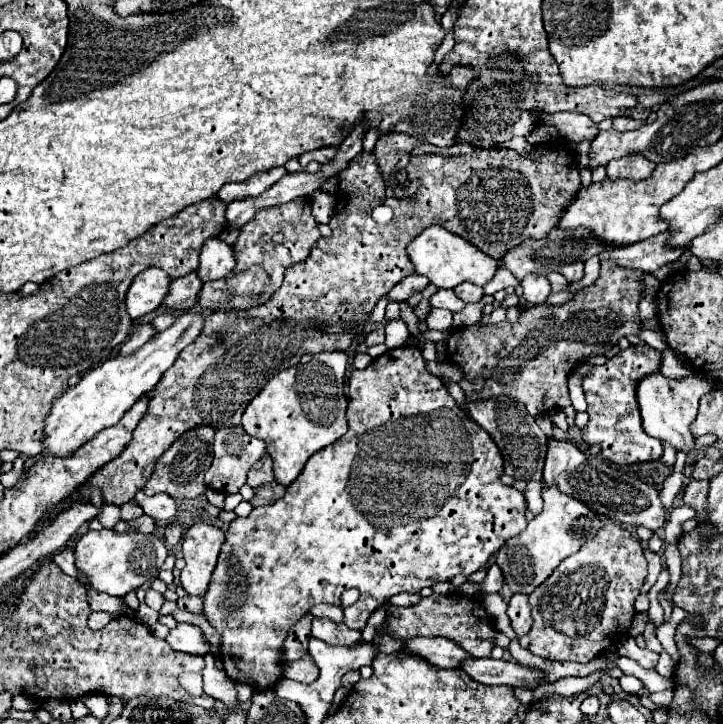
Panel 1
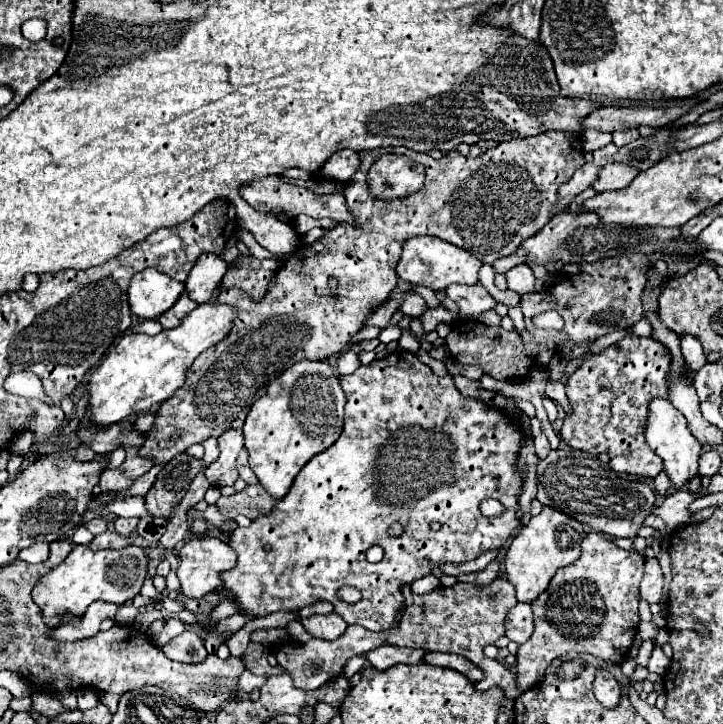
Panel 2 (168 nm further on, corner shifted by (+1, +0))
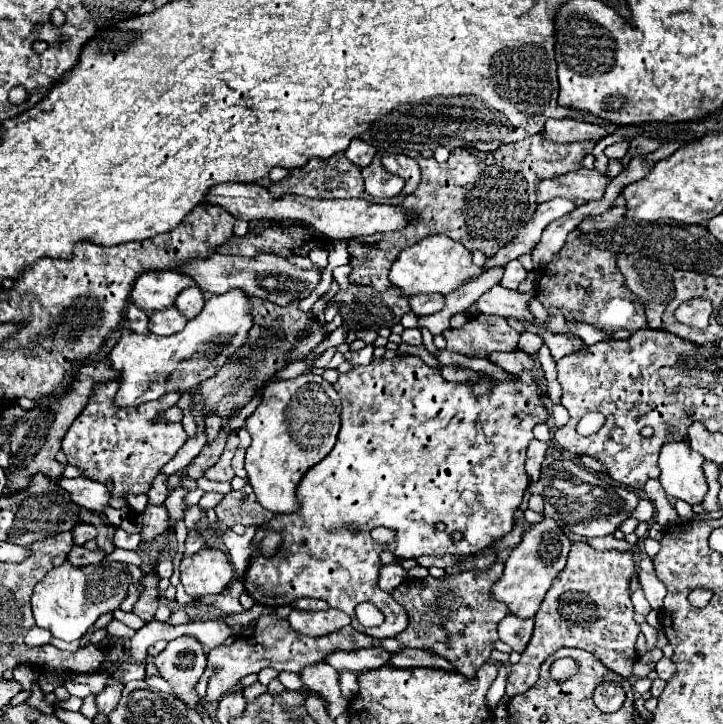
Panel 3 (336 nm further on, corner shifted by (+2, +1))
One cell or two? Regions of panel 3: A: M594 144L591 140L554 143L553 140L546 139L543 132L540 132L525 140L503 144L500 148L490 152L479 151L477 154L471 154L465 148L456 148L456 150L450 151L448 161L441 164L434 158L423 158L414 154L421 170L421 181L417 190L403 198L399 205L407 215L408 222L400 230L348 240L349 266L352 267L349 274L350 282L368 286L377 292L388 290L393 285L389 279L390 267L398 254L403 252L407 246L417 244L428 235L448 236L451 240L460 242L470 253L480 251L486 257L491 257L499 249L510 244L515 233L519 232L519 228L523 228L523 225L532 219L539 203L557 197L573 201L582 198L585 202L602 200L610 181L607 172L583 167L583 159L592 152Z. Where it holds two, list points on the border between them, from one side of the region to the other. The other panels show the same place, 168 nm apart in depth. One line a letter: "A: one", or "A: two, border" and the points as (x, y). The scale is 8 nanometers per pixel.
A: two, border (582, 167), (580, 166), (561, 175), (544, 179), (536, 188), (538, 203)

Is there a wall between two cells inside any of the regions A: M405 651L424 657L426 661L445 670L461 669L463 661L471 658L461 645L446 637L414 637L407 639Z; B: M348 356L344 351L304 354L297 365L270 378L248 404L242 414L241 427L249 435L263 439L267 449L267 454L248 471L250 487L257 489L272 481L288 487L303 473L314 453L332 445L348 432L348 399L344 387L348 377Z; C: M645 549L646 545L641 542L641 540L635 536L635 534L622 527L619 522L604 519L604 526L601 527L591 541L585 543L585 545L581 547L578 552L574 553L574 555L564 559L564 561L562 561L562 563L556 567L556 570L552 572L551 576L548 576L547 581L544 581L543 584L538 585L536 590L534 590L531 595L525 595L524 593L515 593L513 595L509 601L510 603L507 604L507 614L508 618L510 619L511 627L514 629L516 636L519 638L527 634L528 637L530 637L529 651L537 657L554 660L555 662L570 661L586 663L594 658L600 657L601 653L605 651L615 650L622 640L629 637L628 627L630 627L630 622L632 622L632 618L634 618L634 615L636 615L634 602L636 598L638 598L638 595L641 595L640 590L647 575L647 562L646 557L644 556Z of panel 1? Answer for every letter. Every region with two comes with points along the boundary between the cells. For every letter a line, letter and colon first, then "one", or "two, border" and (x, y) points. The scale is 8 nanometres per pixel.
A: one
B: two, border (267, 453), (273, 464), (275, 480)
C: two, border (529, 595), (528, 604), (532, 624), (527, 634)

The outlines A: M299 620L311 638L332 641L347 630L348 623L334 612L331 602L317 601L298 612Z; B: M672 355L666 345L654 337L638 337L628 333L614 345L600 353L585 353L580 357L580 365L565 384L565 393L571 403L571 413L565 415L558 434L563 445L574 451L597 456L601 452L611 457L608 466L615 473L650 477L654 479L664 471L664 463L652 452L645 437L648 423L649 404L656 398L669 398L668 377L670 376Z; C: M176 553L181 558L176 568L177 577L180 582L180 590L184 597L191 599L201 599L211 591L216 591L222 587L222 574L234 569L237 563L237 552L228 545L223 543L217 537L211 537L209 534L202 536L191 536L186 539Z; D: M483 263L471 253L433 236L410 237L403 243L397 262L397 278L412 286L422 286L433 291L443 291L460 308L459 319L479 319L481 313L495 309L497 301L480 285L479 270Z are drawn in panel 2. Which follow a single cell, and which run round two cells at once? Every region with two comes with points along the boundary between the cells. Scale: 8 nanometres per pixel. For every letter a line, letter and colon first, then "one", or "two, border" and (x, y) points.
A: two, border (333, 612), (311, 614), (299, 619)
B: one
C: one
D: two, border (478, 282), (469, 285), (452, 283), (443, 289)

